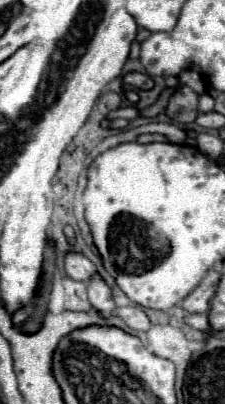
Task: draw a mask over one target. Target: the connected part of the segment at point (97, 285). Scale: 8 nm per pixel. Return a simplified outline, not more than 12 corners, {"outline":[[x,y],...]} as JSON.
{"outline":[[99,275],[89,281],[91,307],[103,317],[115,311],[111,289]]}

